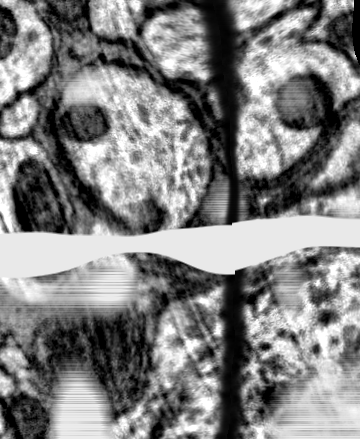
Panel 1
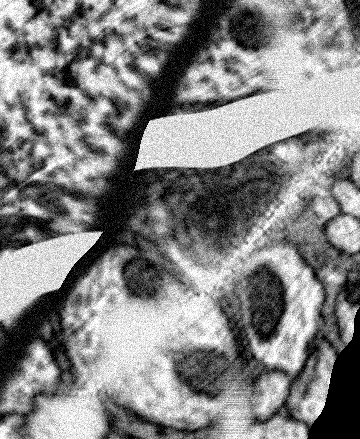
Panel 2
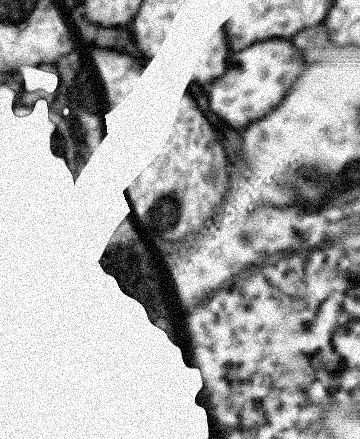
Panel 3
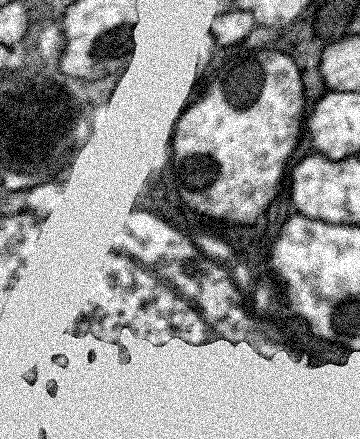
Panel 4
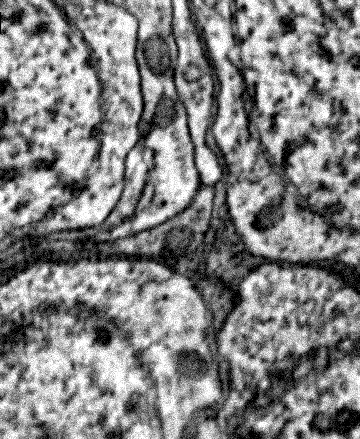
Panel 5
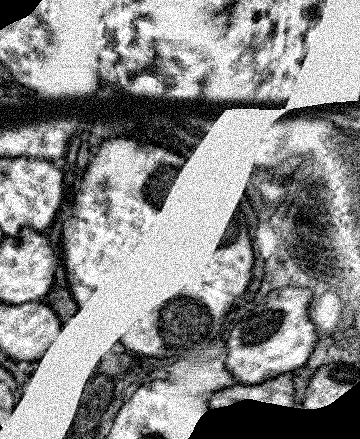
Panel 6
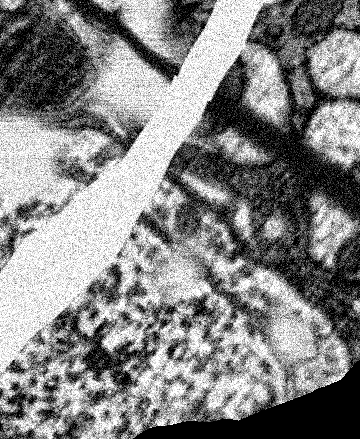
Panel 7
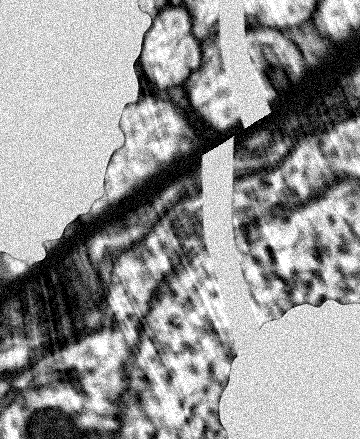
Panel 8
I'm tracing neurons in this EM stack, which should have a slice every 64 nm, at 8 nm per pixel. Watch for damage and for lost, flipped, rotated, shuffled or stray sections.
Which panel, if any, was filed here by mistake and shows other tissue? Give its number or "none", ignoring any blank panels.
5

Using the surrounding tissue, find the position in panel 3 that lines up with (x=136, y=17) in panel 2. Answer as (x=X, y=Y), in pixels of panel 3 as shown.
(x=250, y=438)

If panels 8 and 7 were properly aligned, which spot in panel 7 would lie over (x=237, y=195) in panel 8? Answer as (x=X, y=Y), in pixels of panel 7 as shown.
(x=213, y=235)

